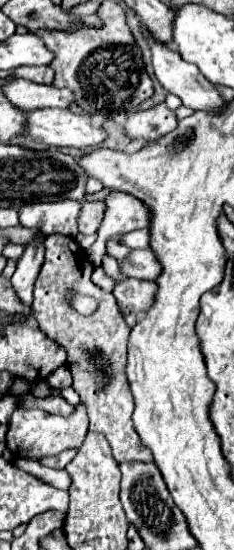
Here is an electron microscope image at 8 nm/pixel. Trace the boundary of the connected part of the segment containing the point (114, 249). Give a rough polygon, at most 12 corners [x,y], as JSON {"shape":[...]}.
{"shape":[[106,242],[106,252],[116,260],[122,260],[128,256],[126,246],[114,242]]}

